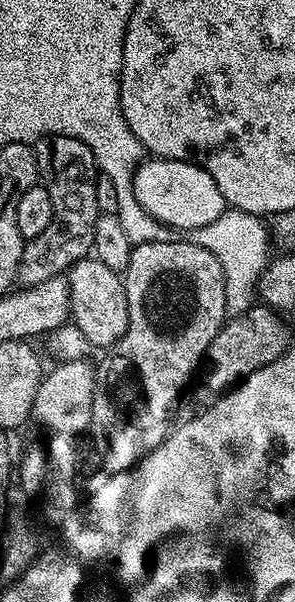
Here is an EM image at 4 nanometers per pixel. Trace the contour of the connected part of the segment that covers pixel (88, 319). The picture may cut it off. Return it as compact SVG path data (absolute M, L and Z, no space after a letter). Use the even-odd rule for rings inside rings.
M88 258L79 260L66 273L69 282L69 294L71 295L71 319L70 323L85 334L88 345L92 349L110 349L125 334L129 326L129 306L127 295L123 289L123 277L120 273L109 270L105 262Z

